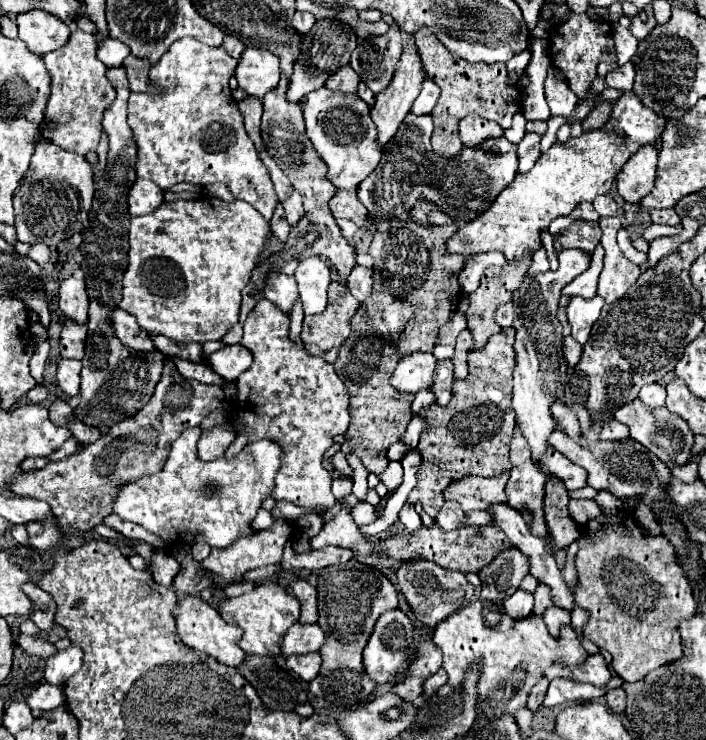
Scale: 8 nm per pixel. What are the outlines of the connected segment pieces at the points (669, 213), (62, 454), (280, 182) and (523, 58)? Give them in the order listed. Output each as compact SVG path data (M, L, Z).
M668 208L668 210L650 210L650 218L656 224L668 224L668 226L680 224L680 216L676 214L674 208Z
M70 438L70 440L66 440L58 450L54 450L54 452L48 456L48 460L60 460L60 458L66 458L66 456L74 454L76 450L80 450L80 448L76 446L76 440Z
M266 148L258 150L258 156L260 156L260 160L264 162L264 166L266 166L266 168L268 168L268 172L270 172L270 178L272 178L272 182L274 182L274 188L276 188L278 198L280 198L280 200L284 200L286 196L290 196L290 192L292 192L292 184L290 184L288 176L278 168L278 164L270 160L270 156L268 156Z
M528 49L518 53L508 62L506 62L506 68L508 71L508 84L515 85L517 80L525 73L529 64L531 53Z

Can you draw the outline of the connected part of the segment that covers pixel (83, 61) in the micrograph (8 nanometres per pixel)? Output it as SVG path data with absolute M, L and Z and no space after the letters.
M74 30L68 38L68 44L64 44L64 48L58 48L42 56L42 60L44 60L44 66L48 66L48 72L52 78L52 92L44 112L46 112L46 120L54 124L52 128L44 130L44 136L50 142L74 154L84 156L86 152L96 150L100 142L100 134L102 134L104 110L112 104L112 100L116 98L116 92L112 90L104 74L106 66L96 58L96 44L92 34Z

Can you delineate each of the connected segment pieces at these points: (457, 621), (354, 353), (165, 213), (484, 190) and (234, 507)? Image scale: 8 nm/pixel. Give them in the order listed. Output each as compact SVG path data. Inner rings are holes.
M538 586L538 604L532 614L524 620L514 620L508 614L502 614L502 620L496 628L488 628L482 622L482 600L470 602L468 606L454 612L450 618L440 622L434 630L434 644L444 652L442 668L448 672L448 684L460 688L466 668L472 660L482 660L482 676L478 682L478 712L484 716L516 716L520 706L526 706L530 688L544 676L544 670L556 660L566 666L580 666L588 654L578 642L576 632L566 626L560 632L560 638L552 638L542 620L542 612L552 606L550 592L546 586Z
M406 216L406 220L390 220L388 228L382 228L382 224L376 226L370 244L370 256L376 260L372 294L364 304L360 304L356 316L352 318L352 332L334 362L336 374L346 384L350 396L350 426L344 434L342 452L354 452L368 472L384 472L388 466L386 450L400 440L412 420L410 404L414 394L394 390L388 376L394 372L394 366L404 354L432 350L440 326L448 321L450 312L458 308L458 274L464 268L464 256L456 256L446 250L446 240L456 232L456 222L424 228L410 216ZM411 253L418 253L414 261ZM444 300L446 310L438 309L438 304Z
M202 196L196 200L164 202L156 212L130 218L128 266L122 276L122 310L132 314L148 334L162 334L176 342L220 340L236 322L240 312L240 292L250 282L254 262L270 234L270 224L243 200L224 202Z
M408 114L392 140L384 144L378 168L360 184L358 192L374 220L400 216L400 210L408 212L416 200L422 198L436 204L452 220L470 222L486 212L496 196L514 180L518 170L516 144L508 142L504 136L484 140L476 148L464 148L460 156L442 158L432 152L430 139L433 129L430 115Z
M200 428L184 430L182 436L172 444L172 450L170 450L170 456L168 456L164 468L158 474L144 476L134 484L122 486L118 498L114 500L114 512L120 518L144 526L152 534L160 536L170 548L180 542L186 542L186 544L206 542L212 548L226 548L242 536L252 536L254 532L250 528L250 522L256 516L256 512L260 510L262 500L266 496L270 496L270 492L274 488L274 476L280 468L280 452L282 450L272 440L258 440L252 446L244 446L244 450L232 460L226 460L222 456L212 462L202 462L202 460L198 460L198 454L196 454L198 438L200 438Z

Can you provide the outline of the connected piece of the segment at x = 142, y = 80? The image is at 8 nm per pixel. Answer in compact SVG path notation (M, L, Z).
M128 56L124 58L124 70L128 74L128 82L130 82L130 90L134 92L140 92L144 88L148 88L150 80L148 80L148 70L152 68L152 64L148 60L142 60L142 58L134 58L134 56Z

